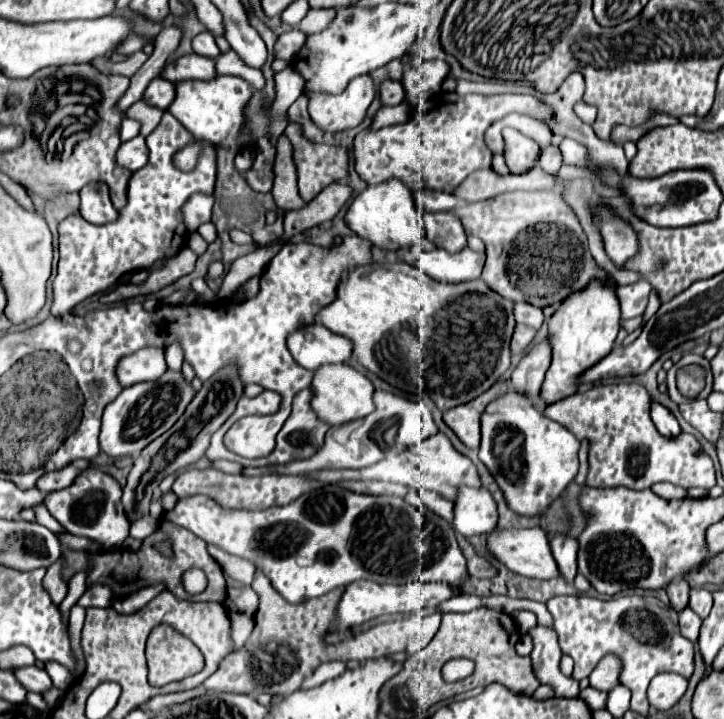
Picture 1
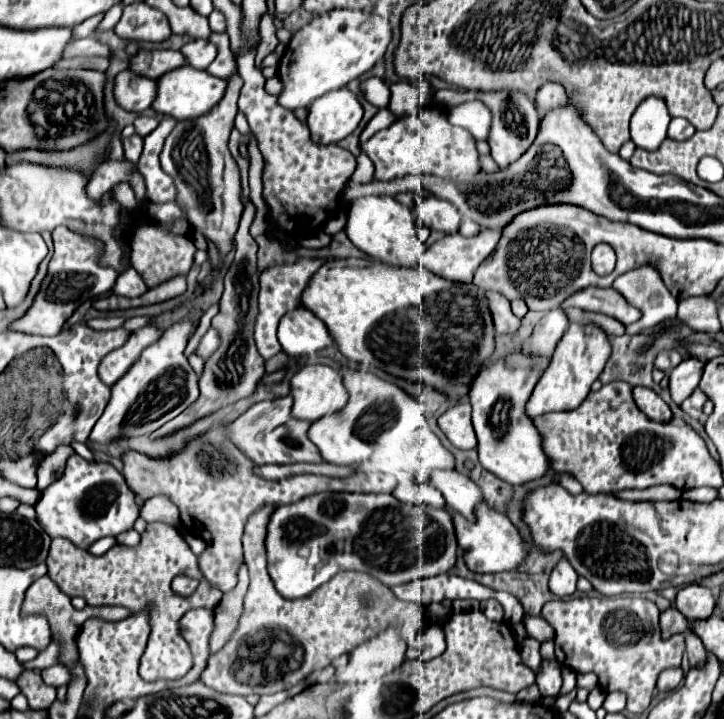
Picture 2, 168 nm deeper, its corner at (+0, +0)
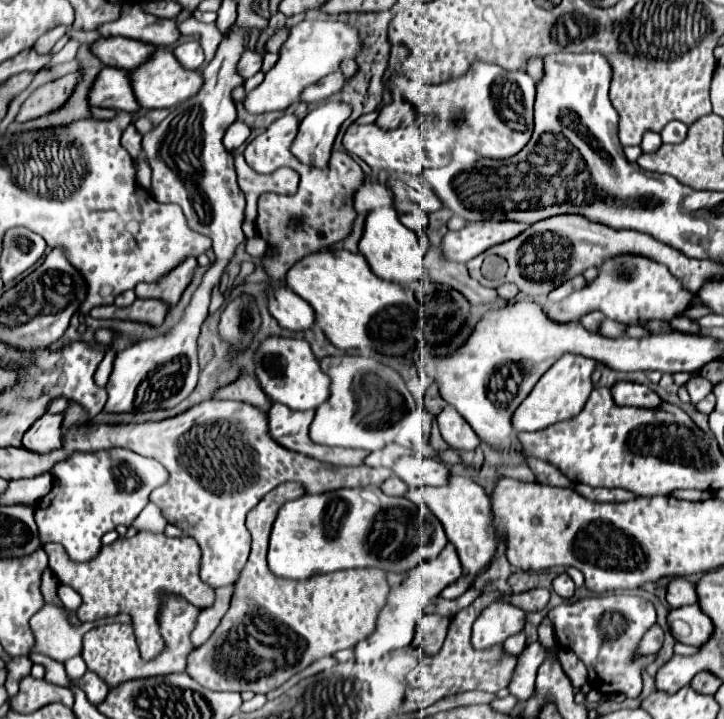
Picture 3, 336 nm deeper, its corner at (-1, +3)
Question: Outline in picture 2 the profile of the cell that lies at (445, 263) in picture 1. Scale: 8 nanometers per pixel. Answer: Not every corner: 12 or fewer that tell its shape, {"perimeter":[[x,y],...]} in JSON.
{"perimeter":[[500,230],[444,236],[420,256],[440,278],[472,282]]}

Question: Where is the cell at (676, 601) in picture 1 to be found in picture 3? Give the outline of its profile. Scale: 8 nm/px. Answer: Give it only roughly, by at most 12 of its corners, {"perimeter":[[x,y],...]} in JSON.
{"perimeter":[[655,623],[639,641],[635,657],[655,655],[663,629]]}

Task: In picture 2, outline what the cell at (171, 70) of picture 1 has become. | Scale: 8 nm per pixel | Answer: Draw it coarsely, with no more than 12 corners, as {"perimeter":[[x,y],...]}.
{"perimeter":[[140,50],[132,70],[158,80],[186,66],[178,50]]}

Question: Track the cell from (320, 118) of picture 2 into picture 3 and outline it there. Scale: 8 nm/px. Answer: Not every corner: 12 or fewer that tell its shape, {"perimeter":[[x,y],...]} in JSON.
{"perimeter":[[345,103],[313,109],[299,127],[291,153],[303,165],[327,167]]}

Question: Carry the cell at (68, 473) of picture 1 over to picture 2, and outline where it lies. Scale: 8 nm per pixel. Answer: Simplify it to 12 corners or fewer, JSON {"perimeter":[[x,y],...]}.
{"perimeter":[[58,446],[38,466],[38,490],[48,488],[66,470],[66,460],[76,454]]}

